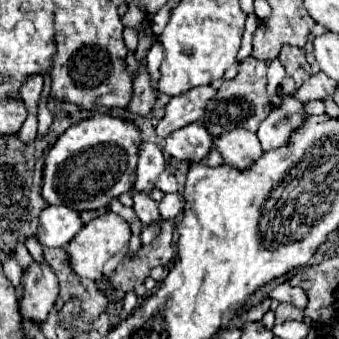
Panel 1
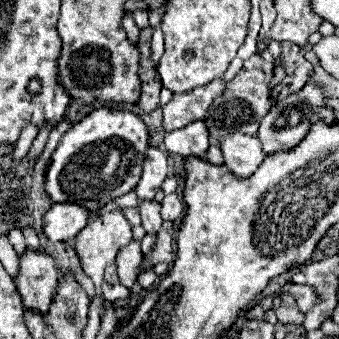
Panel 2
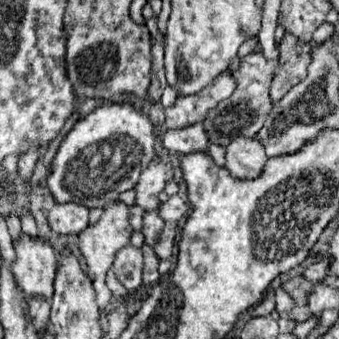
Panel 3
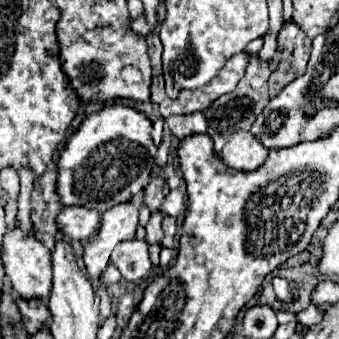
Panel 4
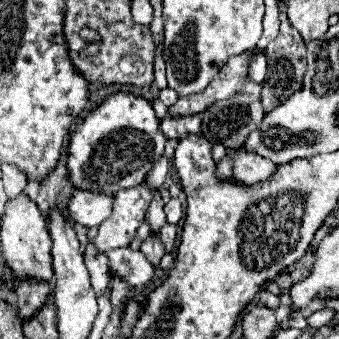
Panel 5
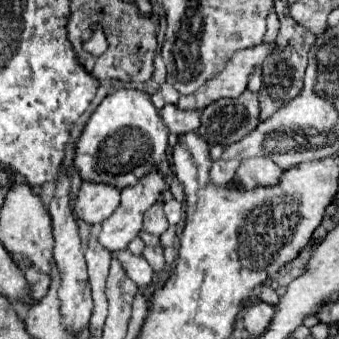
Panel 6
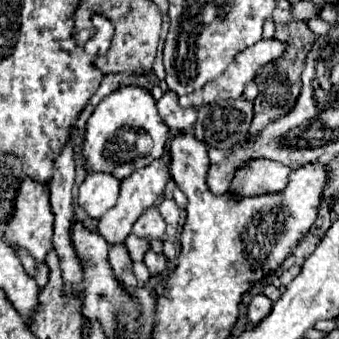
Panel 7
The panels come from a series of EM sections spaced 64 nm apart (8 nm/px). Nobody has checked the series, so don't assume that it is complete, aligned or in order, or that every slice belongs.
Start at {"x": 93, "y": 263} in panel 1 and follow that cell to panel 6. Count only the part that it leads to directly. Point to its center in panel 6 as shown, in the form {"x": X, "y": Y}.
{"x": 116, "y": 233}

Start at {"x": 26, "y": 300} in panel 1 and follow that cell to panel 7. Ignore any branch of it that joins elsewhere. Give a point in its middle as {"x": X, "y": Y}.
{"x": 31, "y": 227}

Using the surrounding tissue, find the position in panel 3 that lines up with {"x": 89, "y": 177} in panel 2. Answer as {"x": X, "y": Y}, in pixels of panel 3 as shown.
{"x": 85, "y": 180}

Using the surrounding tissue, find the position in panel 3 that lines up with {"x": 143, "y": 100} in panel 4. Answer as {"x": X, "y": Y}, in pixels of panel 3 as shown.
{"x": 148, "y": 89}

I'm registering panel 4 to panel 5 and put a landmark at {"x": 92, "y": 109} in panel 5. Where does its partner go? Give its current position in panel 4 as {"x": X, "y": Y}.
{"x": 89, "y": 117}

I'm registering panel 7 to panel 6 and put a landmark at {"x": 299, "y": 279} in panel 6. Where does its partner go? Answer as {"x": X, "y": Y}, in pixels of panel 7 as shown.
{"x": 301, "y": 279}

